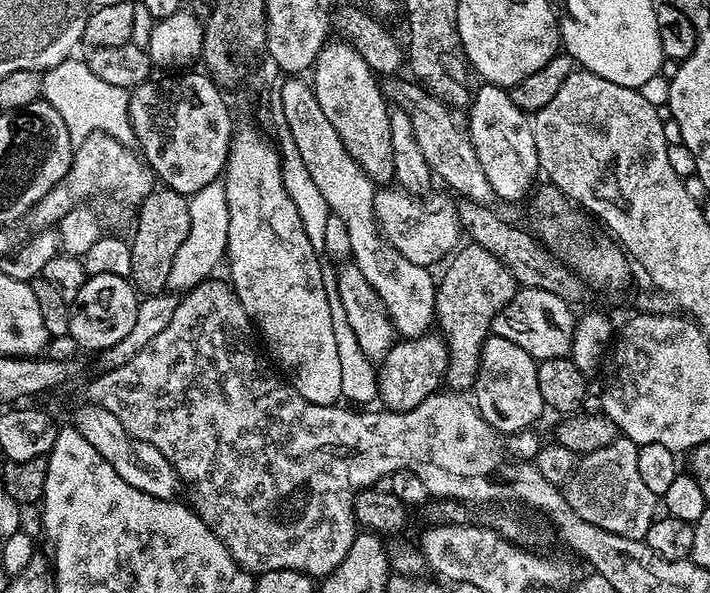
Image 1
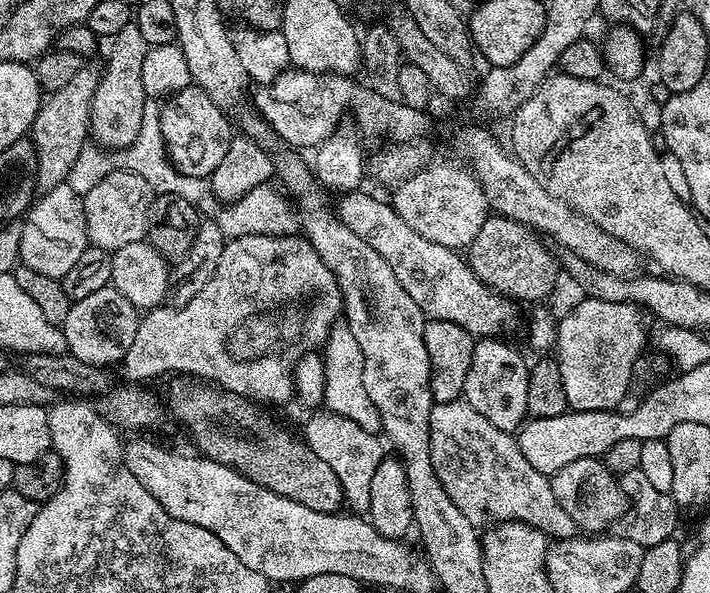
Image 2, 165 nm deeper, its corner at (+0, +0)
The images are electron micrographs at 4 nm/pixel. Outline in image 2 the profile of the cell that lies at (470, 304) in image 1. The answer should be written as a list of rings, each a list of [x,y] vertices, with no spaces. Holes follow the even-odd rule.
[[[492,214],[482,222],[482,230],[478,230],[478,234],[473,238],[466,252],[466,259],[477,278],[492,291],[516,302],[521,302],[520,300],[544,302],[548,295],[549,299],[556,292],[556,279],[562,271],[562,264],[556,261],[555,254],[539,239],[541,237],[527,225],[520,224],[508,217]]]

